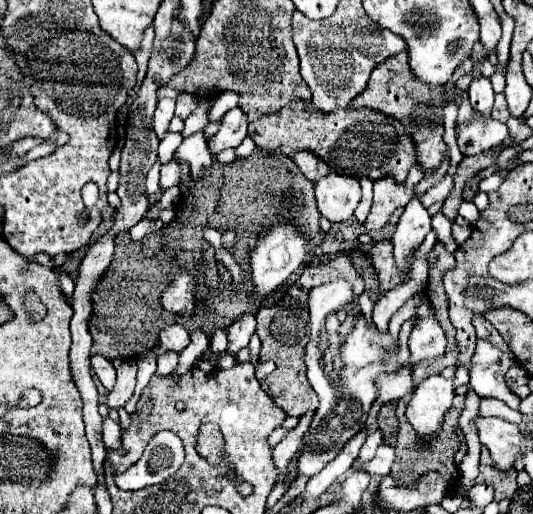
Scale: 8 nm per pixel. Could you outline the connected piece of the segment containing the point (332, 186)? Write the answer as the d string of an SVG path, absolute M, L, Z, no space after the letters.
M329 172L329 176L315 184L315 198L321 216L325 216L329 222L339 224L353 216L355 206L361 198L361 186L359 180L351 176Z

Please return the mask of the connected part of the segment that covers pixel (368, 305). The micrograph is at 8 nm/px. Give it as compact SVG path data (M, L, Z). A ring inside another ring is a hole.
M365 290L365 292L359 296L359 306L361 306L361 310L363 310L363 314L365 314L365 320L367 320L369 324L373 324L373 322L371 322L371 310L373 310L373 304L375 304L375 300L373 300L371 294Z

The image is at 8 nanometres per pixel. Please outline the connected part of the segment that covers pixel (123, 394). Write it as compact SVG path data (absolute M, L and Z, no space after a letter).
M127 360L117 368L117 382L113 390L109 392L105 406L119 410L127 404L127 400L133 396L133 390L137 383L137 364L135 360Z

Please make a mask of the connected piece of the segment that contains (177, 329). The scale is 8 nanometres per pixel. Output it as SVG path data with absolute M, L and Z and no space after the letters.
M179 324L167 326L161 332L161 336L159 336L157 356L165 354L165 352L177 352L177 354L181 354L187 344L189 344L189 332L183 326L179 326Z

